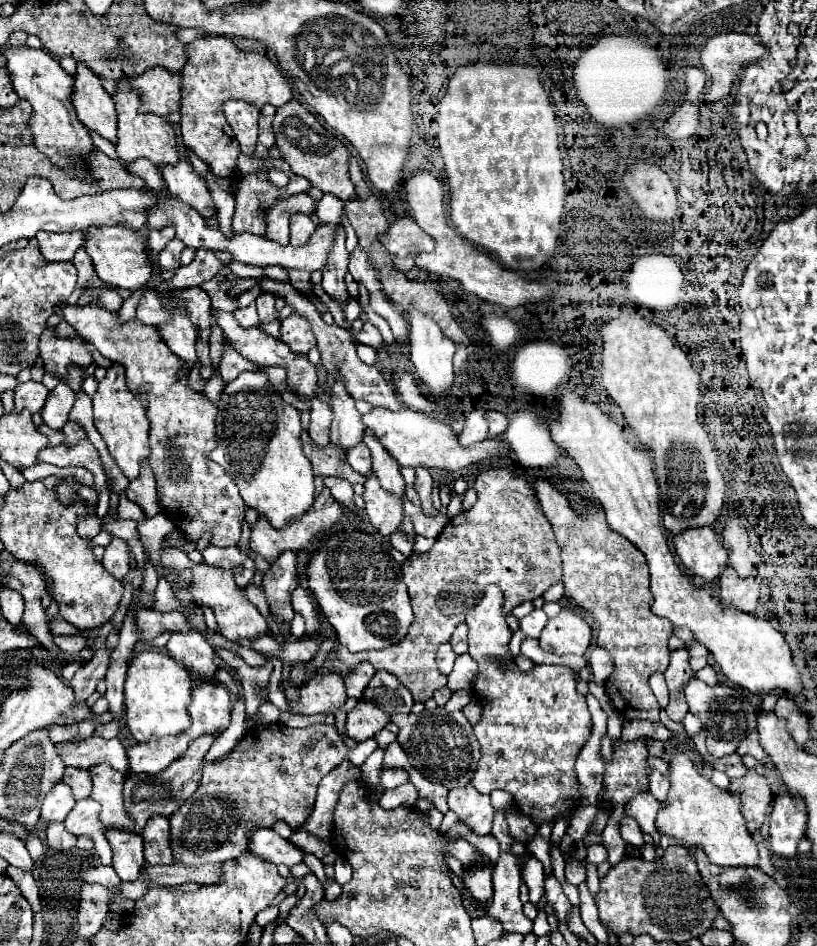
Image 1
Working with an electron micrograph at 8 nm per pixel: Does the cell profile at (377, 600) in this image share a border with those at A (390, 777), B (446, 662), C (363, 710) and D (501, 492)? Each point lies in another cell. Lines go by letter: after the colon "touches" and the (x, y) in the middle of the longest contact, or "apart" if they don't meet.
A: apart
B: apart
C: apart
D: touches (407, 630)

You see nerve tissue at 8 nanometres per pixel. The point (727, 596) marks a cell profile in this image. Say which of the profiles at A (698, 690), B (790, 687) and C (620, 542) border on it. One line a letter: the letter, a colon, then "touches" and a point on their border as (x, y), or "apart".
A: apart
B: touches (725, 606)
C: apart

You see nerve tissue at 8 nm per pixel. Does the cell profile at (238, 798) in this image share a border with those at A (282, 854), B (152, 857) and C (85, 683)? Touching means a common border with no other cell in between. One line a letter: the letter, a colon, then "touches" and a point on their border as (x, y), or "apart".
A: touches (252, 831)
B: touches (168, 839)
C: apart

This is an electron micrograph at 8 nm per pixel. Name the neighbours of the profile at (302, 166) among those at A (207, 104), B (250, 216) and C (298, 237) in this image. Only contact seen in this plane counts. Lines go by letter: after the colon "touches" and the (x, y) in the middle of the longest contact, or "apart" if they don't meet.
A: touches (284, 103)
B: touches (296, 173)
C: apart

